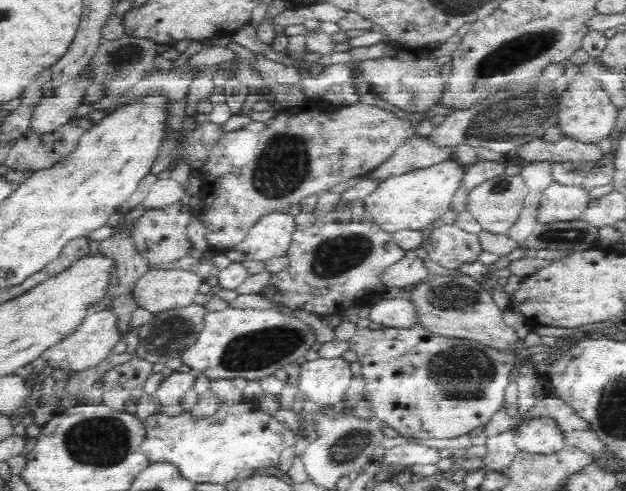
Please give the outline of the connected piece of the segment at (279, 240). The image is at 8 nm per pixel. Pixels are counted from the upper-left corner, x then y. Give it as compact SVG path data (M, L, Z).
M272 211L266 212L249 228L248 234L236 243L228 247L226 256L233 263L242 263L245 261L266 261L270 258L282 257L286 255L288 246L290 246L292 233L296 230L296 223L292 215L287 212Z

